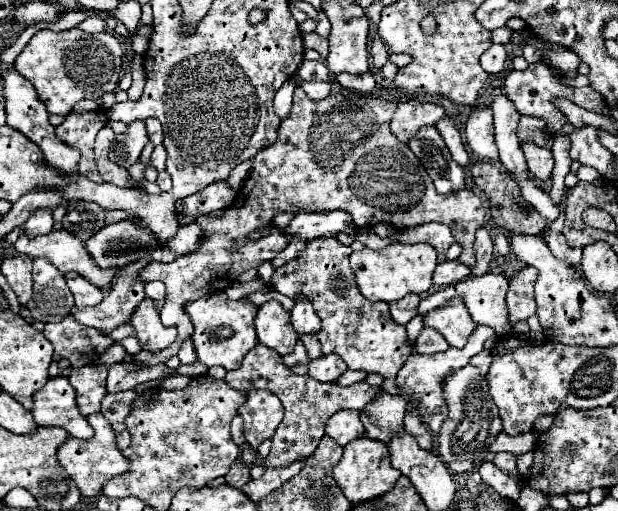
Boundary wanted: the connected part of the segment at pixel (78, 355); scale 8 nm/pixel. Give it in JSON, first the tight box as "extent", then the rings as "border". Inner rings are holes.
{"extent":[42,313,114,369],"border":[[[72,313],[66,315],[60,323],[46,323],[42,333],[54,345],[54,353],[66,357],[72,369],[96,363],[100,355],[110,345],[114,345],[110,335],[78,323]]]}

